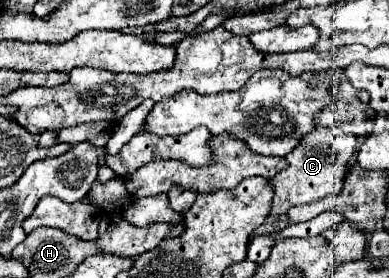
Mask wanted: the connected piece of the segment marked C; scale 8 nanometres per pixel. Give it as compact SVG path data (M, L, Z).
M316 125L314 131L304 135L302 141L286 155L288 169L270 179L270 185L274 189L270 215L278 217L284 215L294 205L312 203L326 195L340 193L348 163L352 161L356 151L358 151L358 139L354 135L344 135L342 131L338 131L338 127Z

